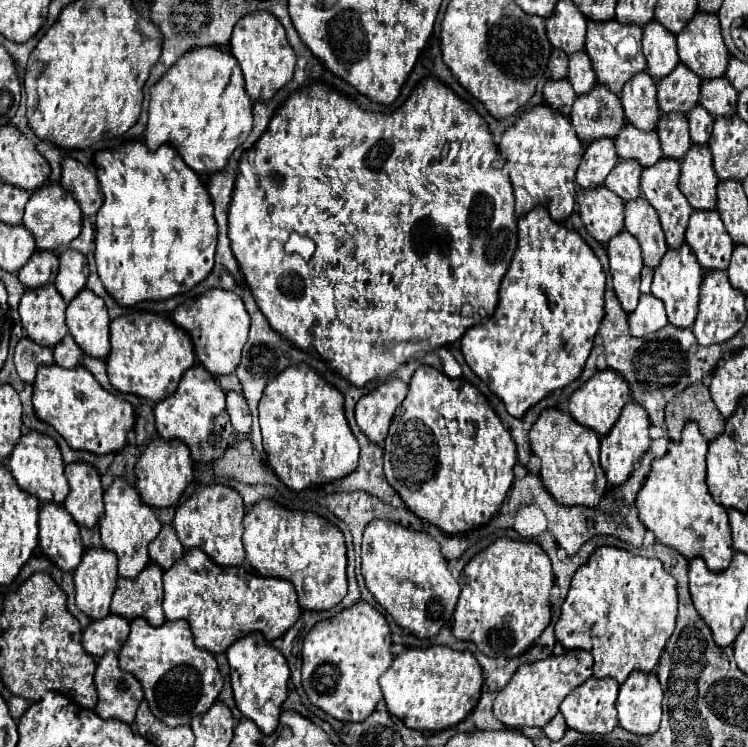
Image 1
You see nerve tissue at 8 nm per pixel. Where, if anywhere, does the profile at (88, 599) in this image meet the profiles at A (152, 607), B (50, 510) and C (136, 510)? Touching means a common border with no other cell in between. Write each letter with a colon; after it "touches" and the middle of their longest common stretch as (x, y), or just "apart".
A: touches (112, 595)
B: touches (80, 560)
C: touches (116, 556)

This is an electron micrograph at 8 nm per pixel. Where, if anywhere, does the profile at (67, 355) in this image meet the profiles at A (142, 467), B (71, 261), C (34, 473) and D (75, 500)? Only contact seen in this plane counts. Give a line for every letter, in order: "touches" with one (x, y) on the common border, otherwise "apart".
A: apart
B: apart
C: apart
D: apart

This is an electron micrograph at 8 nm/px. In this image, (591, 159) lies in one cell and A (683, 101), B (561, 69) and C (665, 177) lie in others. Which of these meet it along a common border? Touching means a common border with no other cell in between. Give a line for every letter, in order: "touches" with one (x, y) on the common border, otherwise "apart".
A: apart
B: apart
C: apart

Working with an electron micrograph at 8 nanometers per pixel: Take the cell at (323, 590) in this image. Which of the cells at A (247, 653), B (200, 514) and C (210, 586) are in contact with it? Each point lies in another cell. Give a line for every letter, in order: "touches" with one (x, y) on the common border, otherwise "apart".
A: apart
B: touches (242, 537)
C: touches (277, 577)

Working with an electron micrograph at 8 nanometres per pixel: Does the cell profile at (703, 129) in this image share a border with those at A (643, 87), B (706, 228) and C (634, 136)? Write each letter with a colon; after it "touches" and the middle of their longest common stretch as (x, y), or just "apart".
A: apart
B: apart
C: apart

